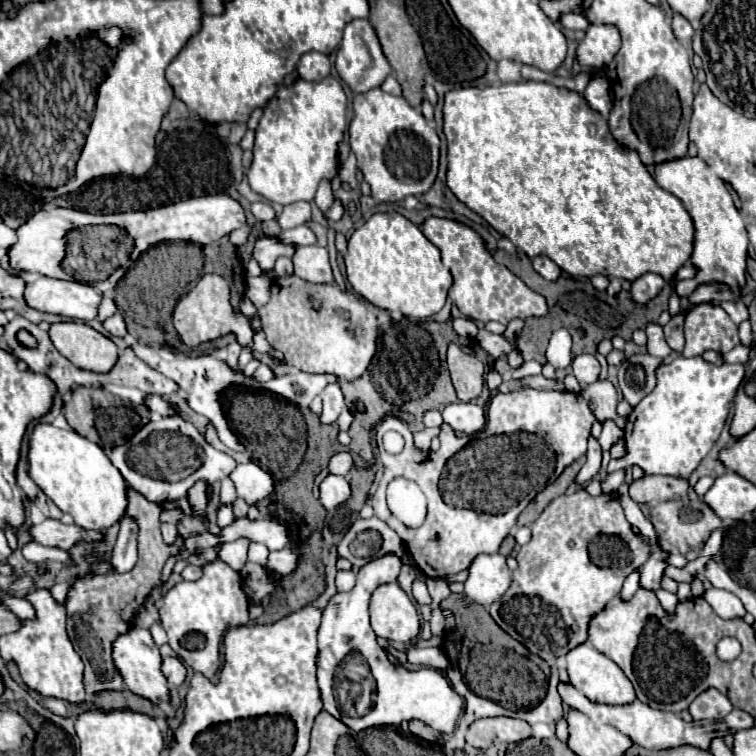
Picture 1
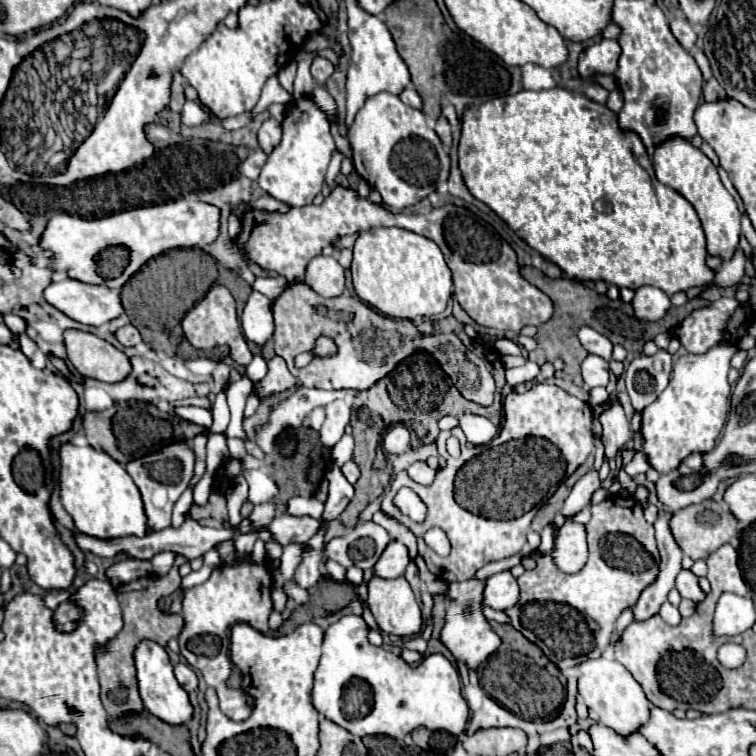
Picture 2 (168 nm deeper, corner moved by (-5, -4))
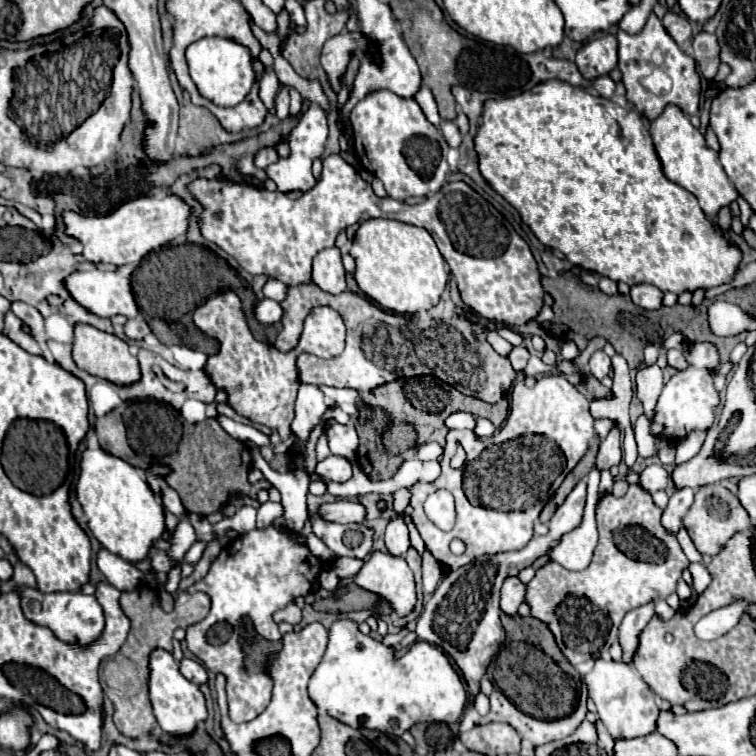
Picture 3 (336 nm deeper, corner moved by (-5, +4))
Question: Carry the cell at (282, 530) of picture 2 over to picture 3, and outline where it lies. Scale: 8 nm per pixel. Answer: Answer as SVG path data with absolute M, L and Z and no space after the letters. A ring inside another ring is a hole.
M334 500L328 504L322 504L318 510L318 516L326 522L338 522L338 524L350 524L350 522L362 522L364 520L364 506L352 500Z

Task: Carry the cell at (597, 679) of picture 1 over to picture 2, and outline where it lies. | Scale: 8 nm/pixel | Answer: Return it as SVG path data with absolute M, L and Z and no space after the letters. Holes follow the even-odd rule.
M602 656L598 660L586 660L580 664L580 680L578 680L578 692L584 698L586 706L594 710L600 716L600 722L608 728L612 728L620 736L634 734L650 716L650 702L642 690L642 686L632 678L632 674L618 662L608 656Z

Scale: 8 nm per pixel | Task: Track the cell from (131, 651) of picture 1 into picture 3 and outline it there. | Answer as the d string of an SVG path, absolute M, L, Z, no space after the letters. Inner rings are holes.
M162 648L152 650L148 668L150 668L150 702L152 702L154 716L160 724L160 728L164 732L168 732L170 736L190 734L196 728L196 724L206 720L206 716L208 716L202 692L198 690L198 686L194 682L186 680L178 672L178 662L172 658L172 654L168 650L162 650Z

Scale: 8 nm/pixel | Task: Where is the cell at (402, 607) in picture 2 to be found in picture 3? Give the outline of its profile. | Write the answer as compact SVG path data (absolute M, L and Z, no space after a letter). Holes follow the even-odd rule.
M372 552L370 558L364 562L364 566L358 572L354 582L364 590L370 590L370 592L382 596L398 616L408 616L416 606L414 576L412 576L412 570L408 568L408 564L402 556L396 558L396 556L390 556L390 554L384 554L384 552Z

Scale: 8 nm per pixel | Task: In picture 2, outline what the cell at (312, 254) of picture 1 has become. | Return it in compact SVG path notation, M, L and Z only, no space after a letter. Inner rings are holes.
M316 256L306 270L306 284L322 298L336 298L344 292L344 268L332 256Z

